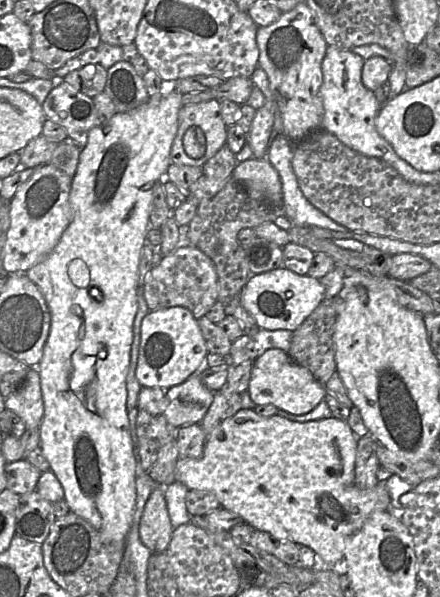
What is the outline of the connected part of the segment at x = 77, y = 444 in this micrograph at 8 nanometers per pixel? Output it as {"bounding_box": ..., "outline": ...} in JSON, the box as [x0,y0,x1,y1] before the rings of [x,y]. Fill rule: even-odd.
{"bounding_box":[26,85,182,545],"outline":[[[171,85],[163,92],[150,96],[147,102],[137,108],[128,112],[117,112],[107,122],[101,123],[89,131],[87,143],[81,150],[79,164],[71,181],[69,202],[73,214],[72,220],[49,256],[26,272],[28,278],[43,294],[51,316],[50,333],[45,344],[43,358],[38,366],[44,400],[44,414],[39,426],[40,447],[50,464],[50,470],[61,483],[64,491],[64,500],[70,511],[82,517],[99,530],[101,535],[104,536],[105,543],[123,542],[126,545],[127,535],[134,517],[136,503],[136,455],[127,414],[126,376],[130,363],[134,318],[138,310],[139,262],[141,250],[145,244],[146,232],[149,228],[154,185],[160,180],[167,181],[171,148],[178,130],[178,114],[182,106],[182,93],[177,91],[174,85]]]}

